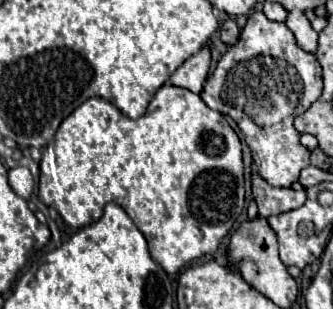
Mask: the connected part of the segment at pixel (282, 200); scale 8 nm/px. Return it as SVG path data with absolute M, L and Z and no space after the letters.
M253 166L253 176L251 176L251 186L253 186L253 198L259 208L259 216L273 216L273 214L283 214L293 208L299 208L305 204L305 190L295 192L293 188L279 190L271 188L255 170Z

